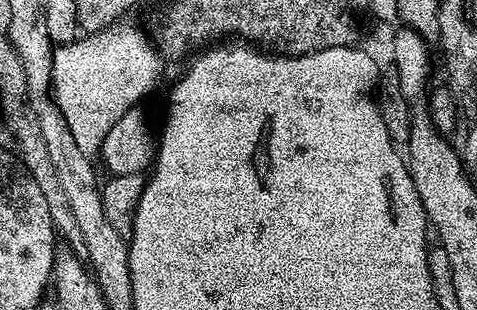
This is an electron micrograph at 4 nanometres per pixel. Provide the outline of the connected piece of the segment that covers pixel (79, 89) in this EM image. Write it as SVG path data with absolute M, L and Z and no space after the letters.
M121 21L98 33L85 34L72 44L59 46L52 55L52 96L80 151L91 157L101 150L115 123L130 109L137 108L141 99L155 89L166 64L149 34L128 22Z

